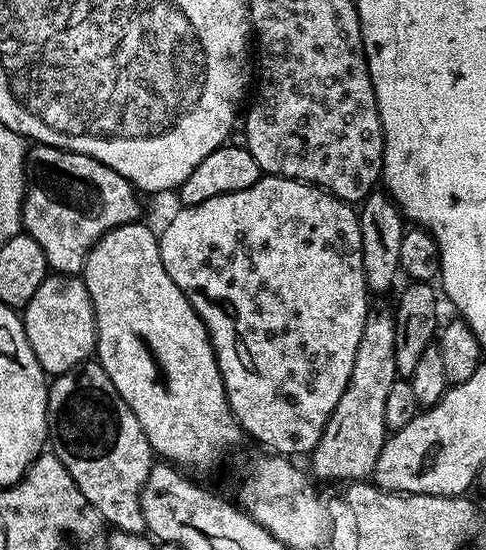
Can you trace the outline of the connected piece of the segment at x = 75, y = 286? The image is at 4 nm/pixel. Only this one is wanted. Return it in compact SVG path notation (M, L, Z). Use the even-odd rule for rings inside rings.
M50 273L34 289L34 297L22 309L22 318L26 337L30 341L30 349L34 349L34 357L38 357L38 365L42 365L45 375L55 377L74 369L85 362L96 349L96 314L90 293L86 289L83 278L59 273Z

